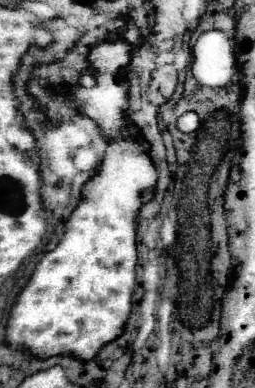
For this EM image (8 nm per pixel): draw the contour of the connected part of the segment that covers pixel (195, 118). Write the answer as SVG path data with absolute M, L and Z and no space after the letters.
M186 112L186 114L182 114L178 118L176 126L178 126L180 132L196 132L200 128L200 124L202 124L202 120L200 120L200 116L196 112Z

